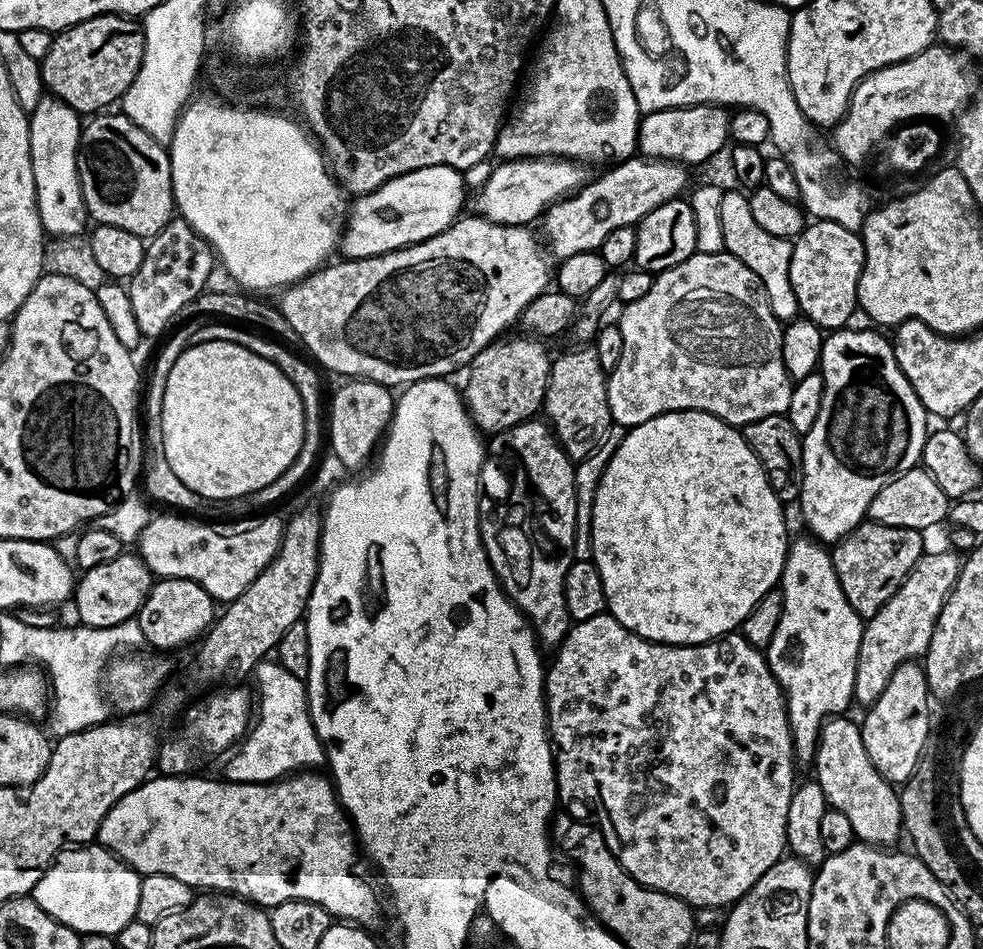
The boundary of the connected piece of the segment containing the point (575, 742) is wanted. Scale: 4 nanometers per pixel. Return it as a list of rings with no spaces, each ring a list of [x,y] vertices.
[[[610,614],[575,621],[555,649],[556,657],[544,673],[544,708],[548,712],[548,735],[556,762],[556,790],[561,805],[577,800],[592,811],[606,846],[614,858],[642,886],[685,900],[693,909],[727,909],[752,889],[754,882],[785,855],[786,810],[790,810],[792,789],[797,783],[792,728],[788,725],[788,706],[784,692],[761,649],[750,646],[739,634],[719,636],[705,644],[657,644],[622,626]]]

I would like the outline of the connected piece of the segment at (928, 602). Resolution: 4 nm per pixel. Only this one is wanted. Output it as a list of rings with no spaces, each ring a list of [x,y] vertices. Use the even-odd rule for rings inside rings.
[[[931,552],[921,556],[894,598],[890,598],[878,614],[867,617],[856,659],[854,700],[857,705],[874,703],[878,694],[886,690],[890,674],[894,674],[900,664],[919,661],[928,651],[940,611],[956,585],[962,563],[961,557],[956,557],[952,552]]]

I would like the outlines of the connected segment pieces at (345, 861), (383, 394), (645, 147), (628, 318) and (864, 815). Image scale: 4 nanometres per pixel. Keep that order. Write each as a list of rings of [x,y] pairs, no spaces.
[[[301,770],[293,775],[285,776],[284,779],[271,784],[237,784],[229,782],[227,779],[203,780],[197,774],[186,776],[165,776],[157,775],[149,778],[143,784],[138,785],[130,794],[126,794],[106,814],[106,818],[100,827],[99,843],[108,851],[119,856],[124,863],[140,873],[141,877],[149,876],[157,872],[158,874],[170,874],[170,878],[179,878],[181,882],[186,882],[194,890],[211,890],[213,892],[227,892],[233,896],[241,896],[243,900],[251,900],[252,903],[263,906],[271,910],[277,904],[287,900],[305,900],[321,904],[333,918],[339,918],[344,922],[355,922],[360,926],[369,926],[376,920],[376,915],[380,912],[380,904],[376,901],[376,892],[355,872],[352,867],[356,864],[356,852],[358,856],[358,837],[353,829],[352,822],[348,818],[348,813],[340,804],[340,797],[336,795],[336,789],[327,775],[319,776],[316,770]]]
[[[349,379],[336,393],[330,396],[330,411],[326,416],[326,440],[332,443],[332,452],[340,459],[344,468],[363,469],[364,463],[373,459],[378,445],[383,441],[392,421],[392,412],[396,408],[394,392],[389,385],[373,380]]]
[[[691,104],[685,108],[667,108],[657,112],[645,112],[640,117],[640,129],[636,135],[639,155],[649,160],[675,160],[685,166],[704,164],[711,156],[716,156],[723,150],[724,143],[729,143],[729,119],[729,109],[715,104]]]
[[[697,252],[686,262],[674,266],[670,270],[659,273],[653,279],[650,290],[638,298],[638,302],[630,302],[623,305],[618,327],[622,330],[622,358],[618,358],[618,366],[614,366],[612,372],[607,373],[608,389],[606,398],[610,402],[610,414],[613,425],[625,430],[638,426],[642,422],[650,422],[650,418],[658,418],[667,412],[705,412],[714,414],[720,420],[733,426],[743,426],[750,422],[758,422],[758,418],[770,418],[771,416],[783,416],[790,406],[790,394],[794,383],[788,375],[786,366],[783,365],[782,340],[784,329],[781,322],[776,321],[772,308],[768,305],[768,292],[765,281],[750,270],[738,258],[734,258],[729,252]]]
[[[844,714],[833,716],[821,726],[814,778],[822,786],[822,794],[826,794],[829,805],[846,814],[850,826],[854,826],[857,841],[877,846],[895,845],[892,843],[902,836],[904,826],[897,789],[874,770],[874,762],[870,762],[870,754],[866,754],[862,742],[860,724],[848,718]]]

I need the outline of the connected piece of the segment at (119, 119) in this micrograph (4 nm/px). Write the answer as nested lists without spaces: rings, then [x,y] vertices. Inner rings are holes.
[[[96,114],[91,117],[92,120],[83,125],[80,134],[80,149],[78,150],[78,174],[80,175],[80,185],[82,186],[82,194],[84,195],[84,207],[88,209],[89,217],[97,225],[109,224],[111,227],[120,227],[122,230],[129,231],[130,234],[138,235],[143,238],[151,238],[157,232],[161,232],[166,227],[168,221],[174,216],[174,201],[172,198],[172,161],[170,152],[167,147],[158,142],[154,142],[154,138],[150,138],[150,134],[146,134],[146,130],[142,130],[138,126],[134,126],[134,122],[130,122],[130,118],[123,114],[117,116],[108,116],[112,114]]]

